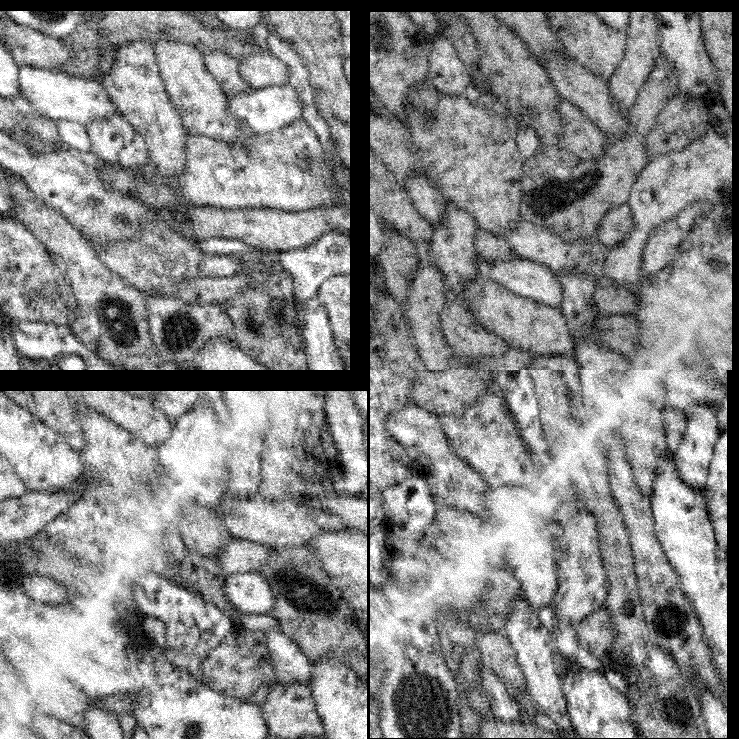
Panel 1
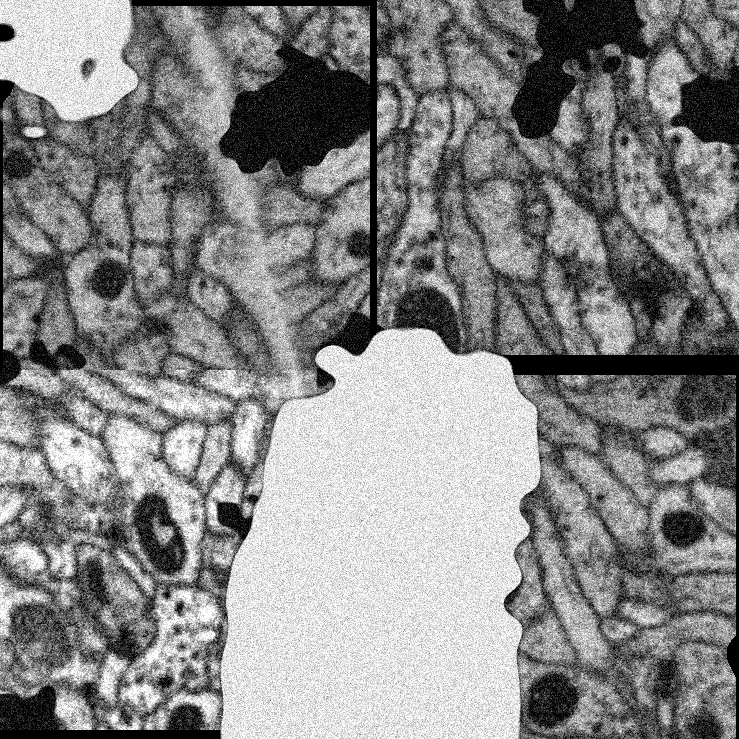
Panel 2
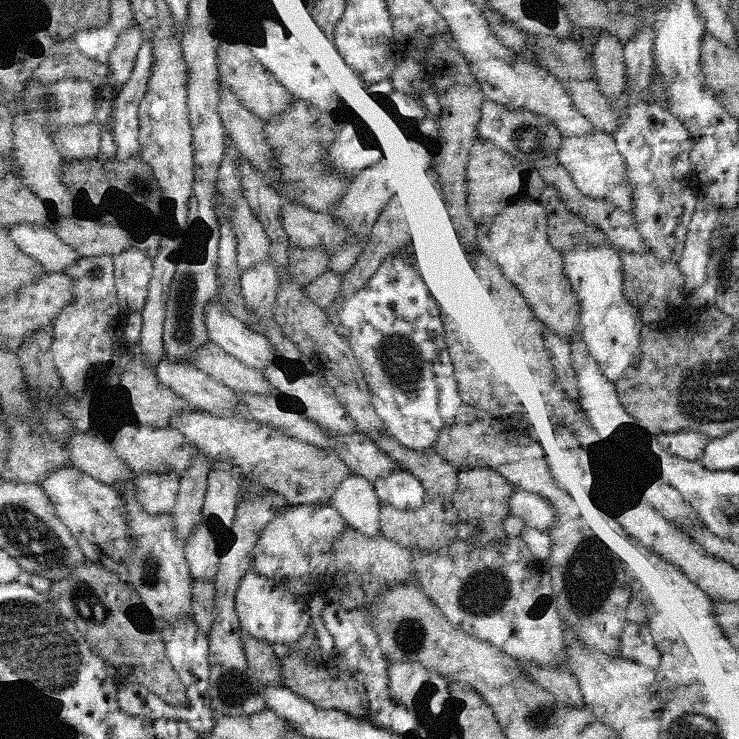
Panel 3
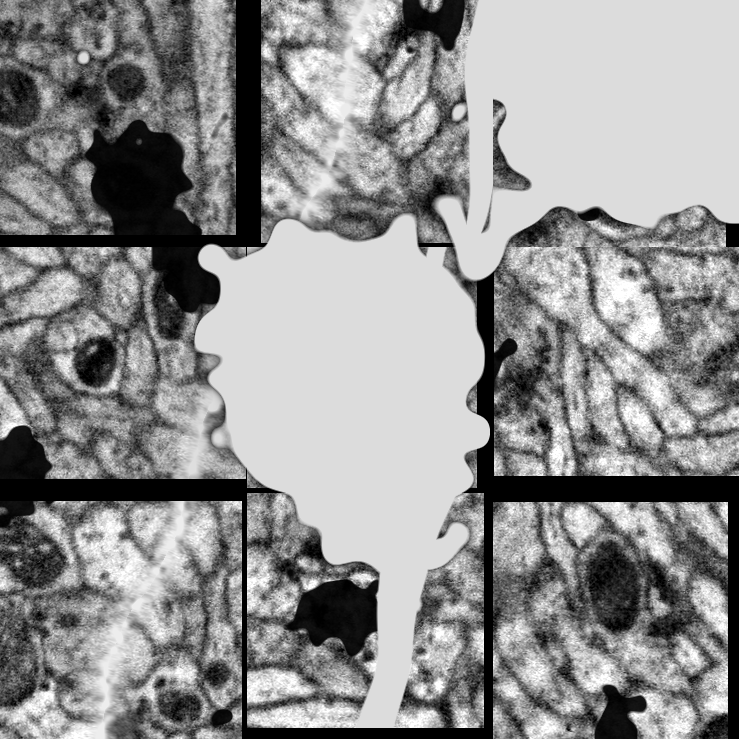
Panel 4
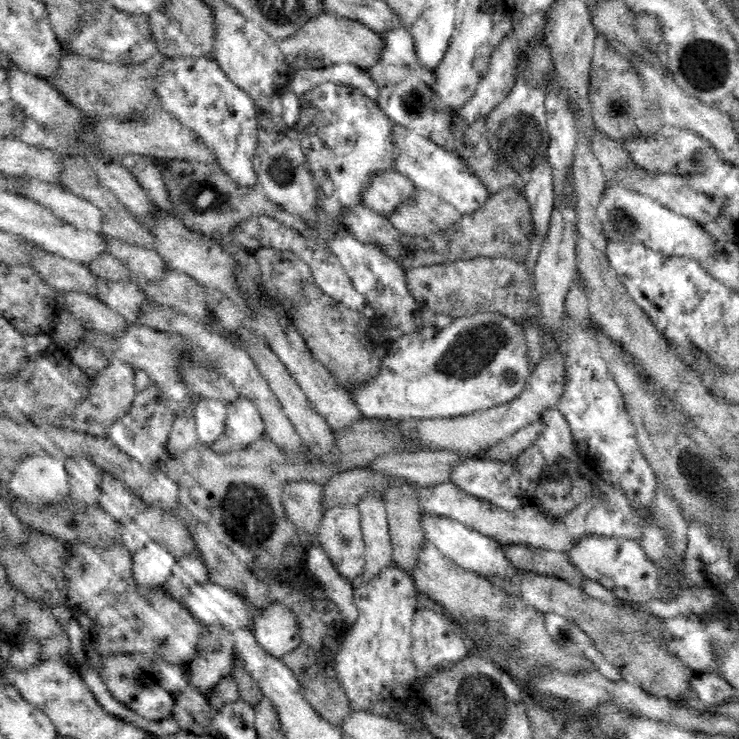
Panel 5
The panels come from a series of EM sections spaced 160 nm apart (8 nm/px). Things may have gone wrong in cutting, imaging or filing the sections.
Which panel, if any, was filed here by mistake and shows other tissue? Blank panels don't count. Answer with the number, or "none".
none

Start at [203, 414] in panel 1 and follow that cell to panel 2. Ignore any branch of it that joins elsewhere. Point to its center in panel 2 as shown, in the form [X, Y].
[182, 446]

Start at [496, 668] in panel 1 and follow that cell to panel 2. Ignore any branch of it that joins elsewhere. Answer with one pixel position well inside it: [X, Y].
[532, 297]

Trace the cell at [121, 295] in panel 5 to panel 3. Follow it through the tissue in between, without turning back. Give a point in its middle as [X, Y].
[53, 254]

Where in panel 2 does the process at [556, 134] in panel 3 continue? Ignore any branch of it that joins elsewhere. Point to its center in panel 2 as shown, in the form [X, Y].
[466, 115]

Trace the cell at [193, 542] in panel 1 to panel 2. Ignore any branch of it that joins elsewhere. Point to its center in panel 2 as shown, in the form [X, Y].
[220, 553]

